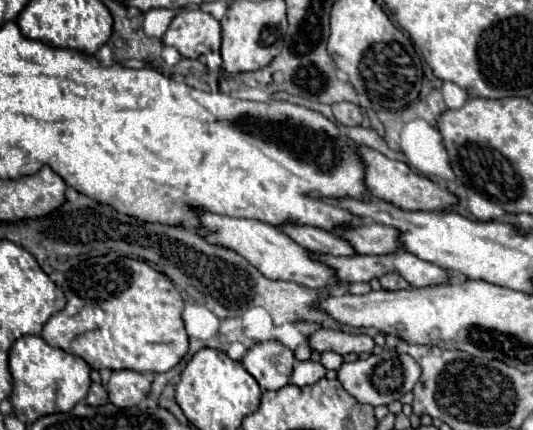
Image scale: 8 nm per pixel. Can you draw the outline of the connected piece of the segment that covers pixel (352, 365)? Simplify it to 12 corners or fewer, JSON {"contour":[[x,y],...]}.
{"contour":[[385,350],[343,362],[341,386],[357,402],[387,406],[413,390],[419,364]]}

